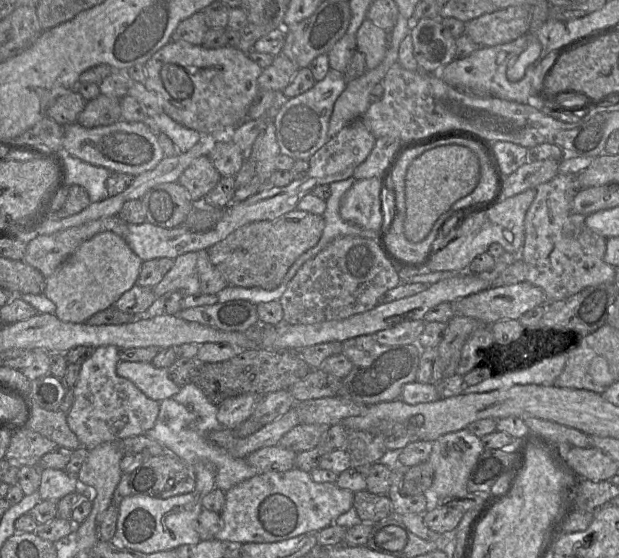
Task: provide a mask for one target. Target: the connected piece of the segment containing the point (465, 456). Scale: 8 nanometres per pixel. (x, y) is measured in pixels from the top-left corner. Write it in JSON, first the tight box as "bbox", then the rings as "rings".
{"bbox":[424,428,484,510],"rings":[[[467,428],[445,434],[433,442],[432,451],[427,461],[434,470],[434,480],[431,487],[424,493],[427,497],[427,510],[438,507],[439,500],[457,493],[467,493],[468,478],[484,450],[481,439]]]}

